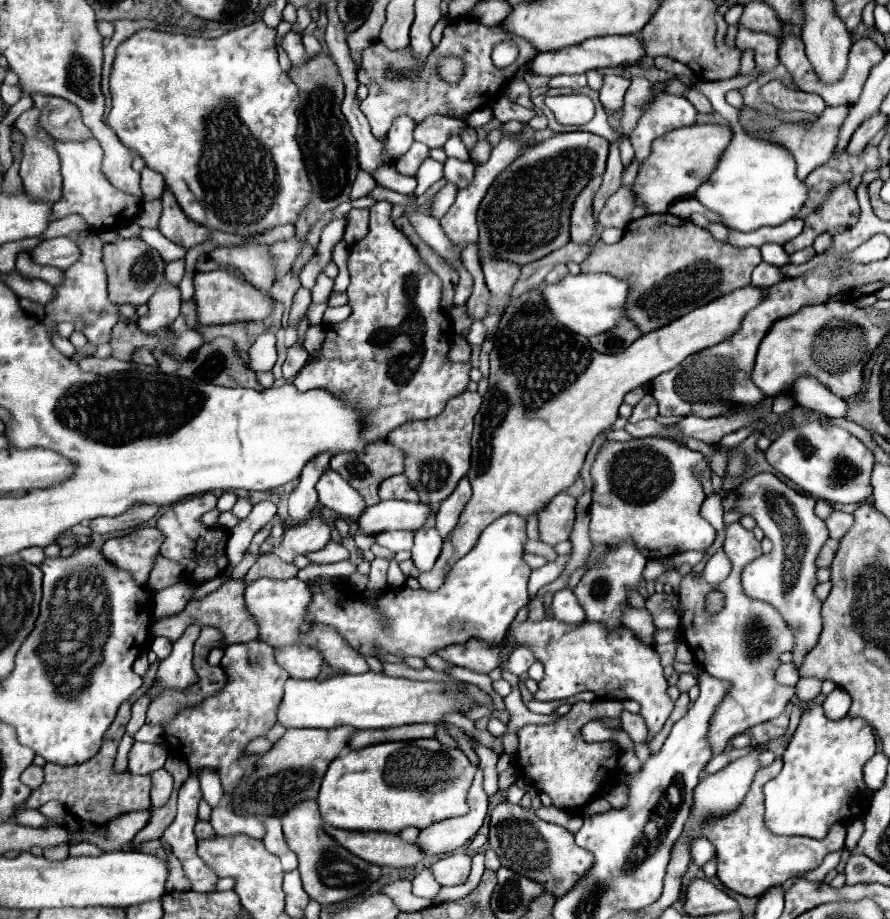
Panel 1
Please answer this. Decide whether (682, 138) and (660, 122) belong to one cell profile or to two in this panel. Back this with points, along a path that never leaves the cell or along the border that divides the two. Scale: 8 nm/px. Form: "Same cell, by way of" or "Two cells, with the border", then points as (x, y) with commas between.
Two cells, with the border (641, 165), (650, 156), (652, 144), (658, 138), (665, 136), (672, 130), (697, 124)

